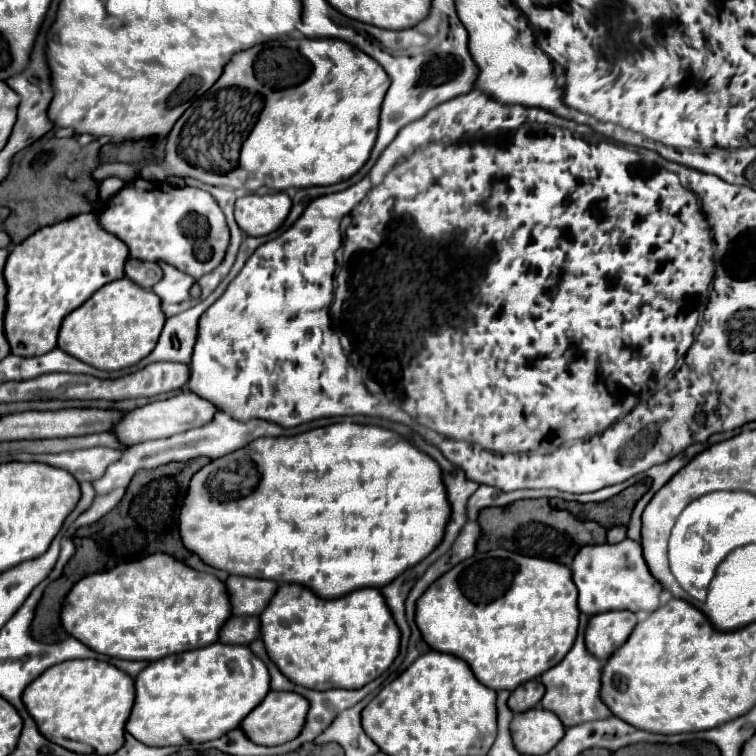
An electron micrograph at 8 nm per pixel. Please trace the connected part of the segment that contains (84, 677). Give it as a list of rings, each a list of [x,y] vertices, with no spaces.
[[[75,659],[75,661],[65,661],[55,667],[49,667],[43,675],[39,675],[23,693],[23,703],[29,711],[29,715],[35,719],[37,729],[45,739],[51,743],[61,745],[63,749],[69,749],[73,753],[97,753],[97,755],[111,755],[117,749],[123,747],[123,737],[125,737],[125,721],[129,719],[131,707],[135,701],[135,687],[133,679],[117,669],[111,663],[97,661],[97,659]]]

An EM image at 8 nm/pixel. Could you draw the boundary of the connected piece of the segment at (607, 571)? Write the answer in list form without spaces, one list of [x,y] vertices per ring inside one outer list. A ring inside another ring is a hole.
[[[623,539],[617,545],[587,545],[579,549],[571,565],[573,583],[579,589],[579,611],[585,615],[605,613],[613,609],[627,609],[627,611],[655,611],[659,607],[659,593],[661,585],[649,573],[647,563],[643,559],[641,545]]]

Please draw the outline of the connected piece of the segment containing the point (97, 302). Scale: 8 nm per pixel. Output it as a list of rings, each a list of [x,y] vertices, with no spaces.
[[[123,277],[95,291],[89,301],[65,317],[57,347],[95,369],[119,371],[139,363],[155,349],[163,323],[165,315],[161,311],[161,299],[151,289],[143,289]]]

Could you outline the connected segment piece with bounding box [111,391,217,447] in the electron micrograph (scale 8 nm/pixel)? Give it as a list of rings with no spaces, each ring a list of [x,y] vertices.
[[[181,391],[179,395],[173,395],[169,399],[151,401],[139,409],[125,413],[123,419],[111,427],[111,433],[117,437],[119,443],[129,447],[129,445],[151,441],[151,439],[165,439],[165,437],[189,431],[193,427],[201,427],[201,425],[209,423],[215,413],[217,413],[217,407],[213,403],[197,397],[191,391]]]

